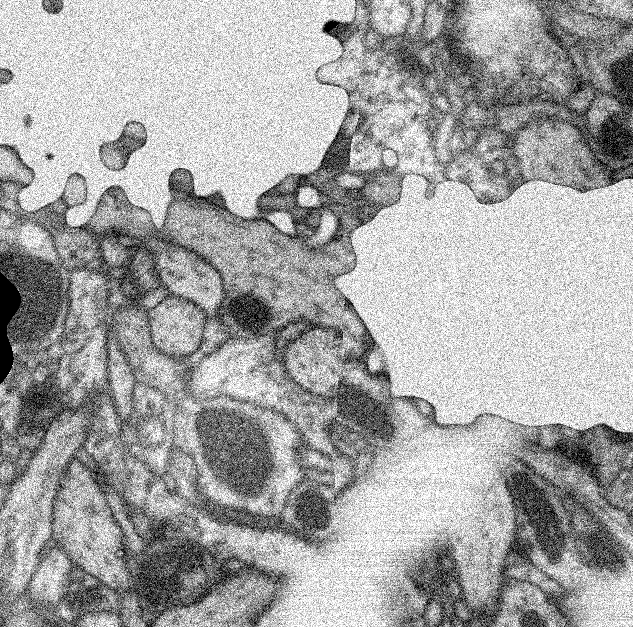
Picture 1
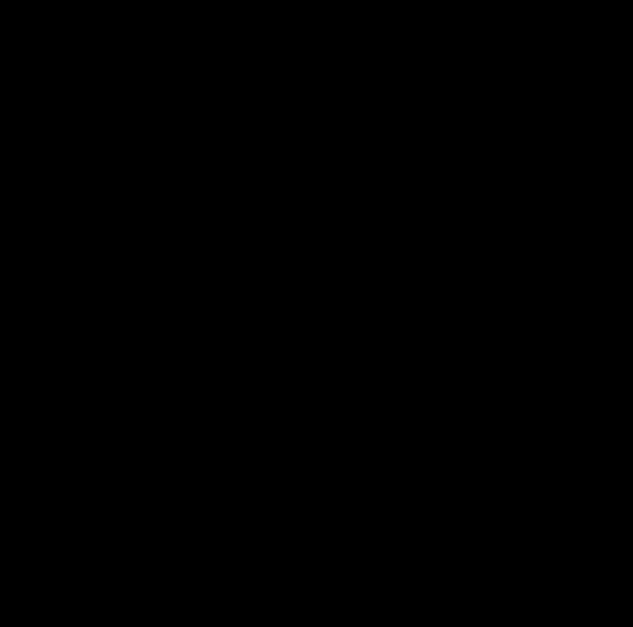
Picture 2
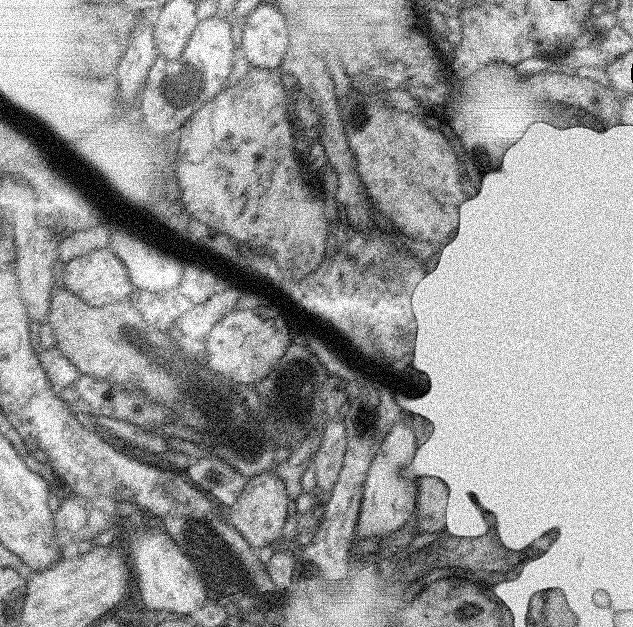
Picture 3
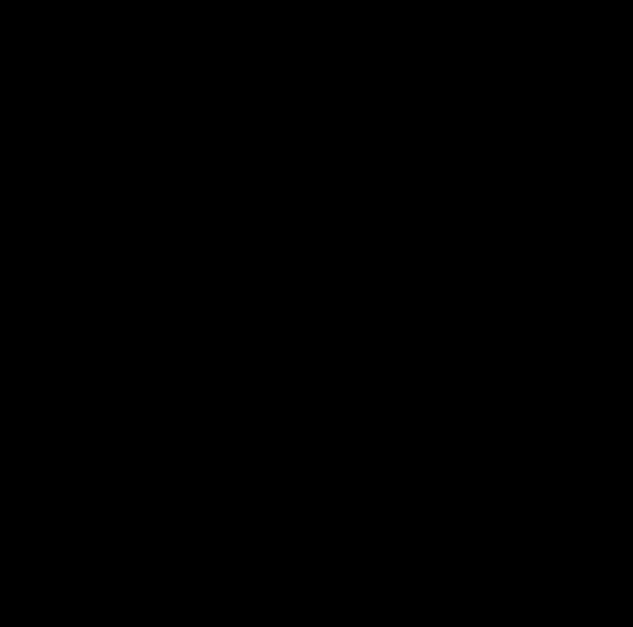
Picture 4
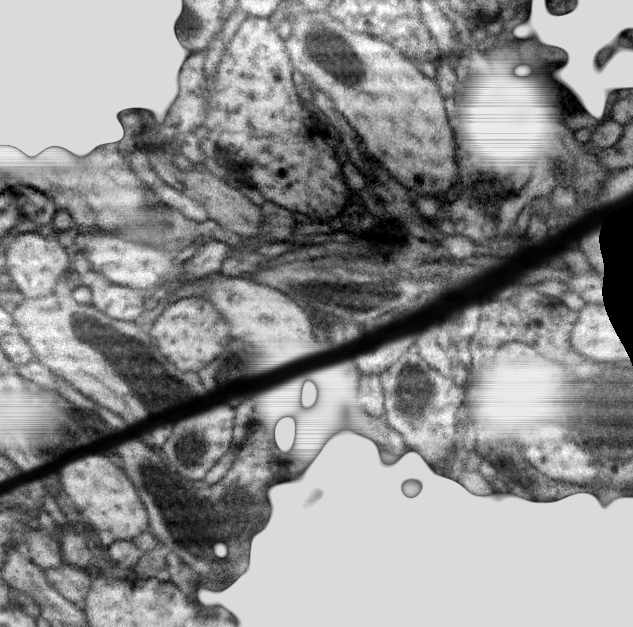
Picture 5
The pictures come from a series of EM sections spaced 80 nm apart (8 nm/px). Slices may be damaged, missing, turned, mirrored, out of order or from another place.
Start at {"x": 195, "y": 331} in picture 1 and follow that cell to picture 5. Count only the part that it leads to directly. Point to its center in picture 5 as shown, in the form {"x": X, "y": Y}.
{"x": 35, "y": 266}

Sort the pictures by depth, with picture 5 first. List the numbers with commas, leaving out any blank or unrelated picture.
5, 3, 1

